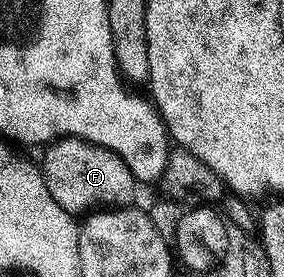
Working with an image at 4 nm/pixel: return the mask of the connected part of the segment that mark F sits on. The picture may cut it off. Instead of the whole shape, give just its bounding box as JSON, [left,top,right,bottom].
[40,137,137,216]

